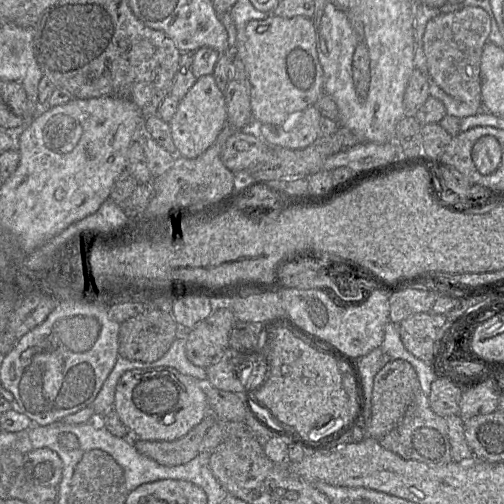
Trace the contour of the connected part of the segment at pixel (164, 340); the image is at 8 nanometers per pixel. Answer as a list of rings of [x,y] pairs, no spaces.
[[[146,308],[146,310],[144,310],[143,312],[125,320],[124,322],[120,324],[119,334],[118,334],[118,355],[129,360],[135,360],[135,361],[140,361],[140,362],[154,362],[158,360],[159,358],[161,358],[168,351],[172,342],[176,339],[176,337],[178,336],[178,333],[180,333],[181,331],[189,331],[189,330],[185,330],[182,326],[180,326],[175,321],[172,315],[172,312],[164,312],[155,308]]]

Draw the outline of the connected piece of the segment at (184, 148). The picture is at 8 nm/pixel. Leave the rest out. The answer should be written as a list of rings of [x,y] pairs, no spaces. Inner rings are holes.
[[[213,74],[201,76],[179,101],[177,111],[169,122],[177,155],[187,159],[197,158],[215,142],[226,124],[227,111],[223,91],[218,88]]]

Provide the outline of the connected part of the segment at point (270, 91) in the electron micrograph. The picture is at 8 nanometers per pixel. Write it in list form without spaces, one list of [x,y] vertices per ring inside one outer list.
[[[270,14],[264,20],[251,20],[247,24],[237,30],[236,34],[236,43],[233,48],[233,57],[237,57],[241,60],[244,65],[246,75],[249,81],[249,98],[250,98],[250,107],[252,112],[252,128],[253,124],[270,124],[274,126],[281,126],[287,118],[295,112],[303,111],[309,106],[314,106],[319,97],[324,93],[323,92],[323,83],[324,83],[324,73],[322,66],[319,62],[317,49],[316,49],[316,33],[311,18],[306,18],[303,16],[295,16],[292,18],[283,18]]]

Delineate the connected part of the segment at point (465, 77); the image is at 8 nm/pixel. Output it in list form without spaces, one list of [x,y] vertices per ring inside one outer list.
[[[468,6],[432,18],[423,35],[429,78],[449,96],[467,103],[470,107],[482,107],[480,63],[490,31],[491,20],[487,12],[481,7]]]

